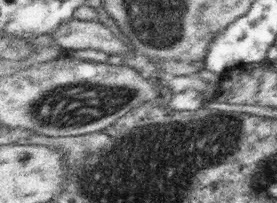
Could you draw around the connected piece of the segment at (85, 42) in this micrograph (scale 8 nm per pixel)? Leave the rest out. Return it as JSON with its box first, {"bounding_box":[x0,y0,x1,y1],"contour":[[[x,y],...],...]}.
{"bounding_box":[52,20,133,55],"contour":[[[71,20],[63,23],[52,33],[52,39],[67,51],[76,49],[96,49],[110,55],[133,54],[125,43],[98,20]]]}

